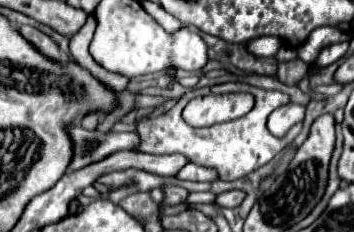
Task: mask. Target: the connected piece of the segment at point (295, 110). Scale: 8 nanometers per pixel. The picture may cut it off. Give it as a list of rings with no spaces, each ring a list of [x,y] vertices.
[[[288,103],[275,109],[271,115],[269,115],[269,131],[277,137],[281,137],[281,129],[291,129],[295,123],[303,121],[305,117],[305,105],[297,105],[297,103]]]

